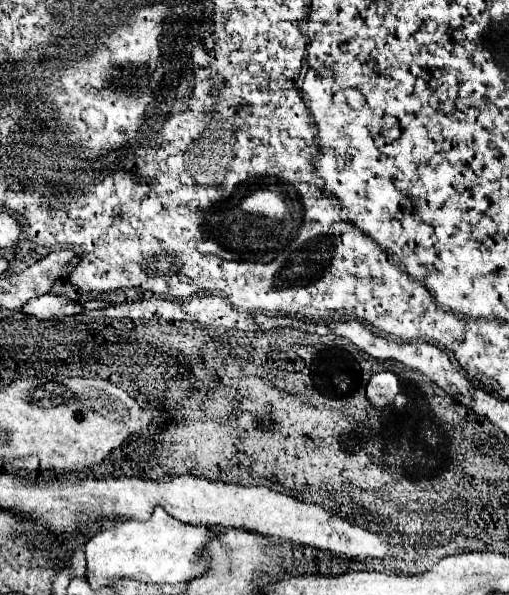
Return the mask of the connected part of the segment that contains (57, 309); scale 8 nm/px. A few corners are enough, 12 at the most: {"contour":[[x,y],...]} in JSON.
{"contour":[[57,295],[29,299],[23,313],[39,320],[75,316],[82,304]]}

